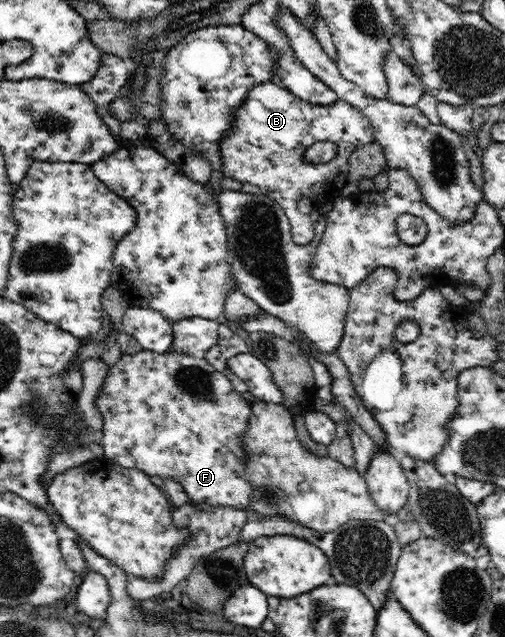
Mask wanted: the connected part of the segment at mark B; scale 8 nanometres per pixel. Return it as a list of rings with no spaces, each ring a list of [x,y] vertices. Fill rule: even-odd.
[[[277,82],[264,84],[250,92],[248,100],[244,100],[244,108],[235,112],[235,122],[231,131],[223,136],[222,155],[223,167],[220,167],[226,178],[234,178],[238,182],[256,184],[263,194],[275,200],[289,218],[291,237],[298,245],[306,245],[314,240],[314,222],[310,219],[310,212],[318,210],[326,203],[332,203],[340,196],[345,187],[349,173],[349,158],[358,146],[373,142],[374,127],[371,120],[354,106],[338,100],[330,106],[317,106],[301,100],[288,92]],[[316,142],[333,142],[337,146],[336,156],[325,163],[312,163],[304,159],[306,148]]]

